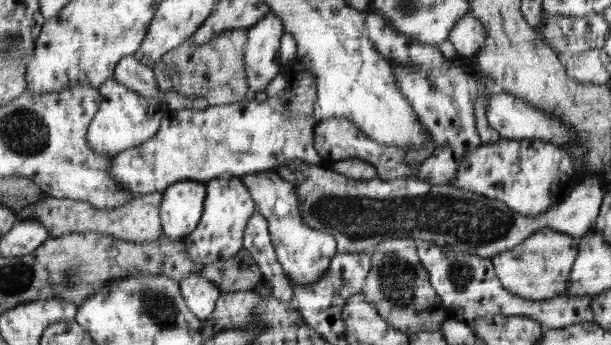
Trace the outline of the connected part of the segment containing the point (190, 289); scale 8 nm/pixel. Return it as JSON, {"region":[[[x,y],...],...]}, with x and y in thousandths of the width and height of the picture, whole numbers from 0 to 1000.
{"region":[[[313,797],[295,814],[306,890],[329,928],[339,928],[352,901],[362,838],[329,797]]]}

